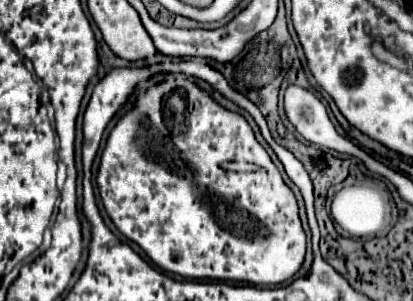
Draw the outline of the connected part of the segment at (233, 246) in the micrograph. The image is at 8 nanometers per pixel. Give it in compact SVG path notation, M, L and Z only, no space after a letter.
M167 75L161 83L143 83L145 89L137 95L133 107L129 113L125 113L115 127L111 129L105 149L101 153L101 165L97 173L97 187L103 201L103 207L107 215L111 217L113 225L131 241L135 241L147 257L159 265L167 273L181 275L185 279L219 279L219 281L245 281L255 285L279 285L289 281L303 265L305 261L305 231L299 219L299 207L293 191L285 185L279 169L273 165L269 153L261 147L261 143L255 139L251 125L247 119L235 111L229 111L221 107L203 87L199 87L195 81L187 79L185 75Z

